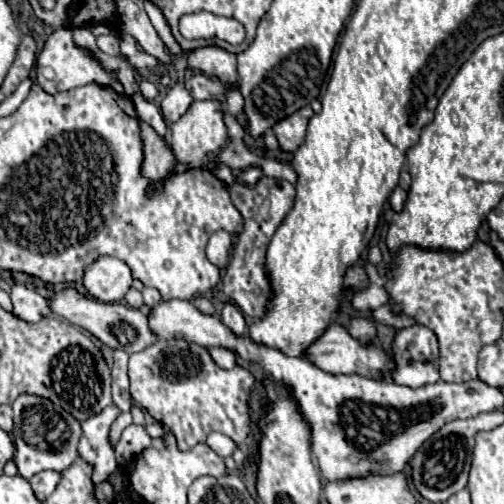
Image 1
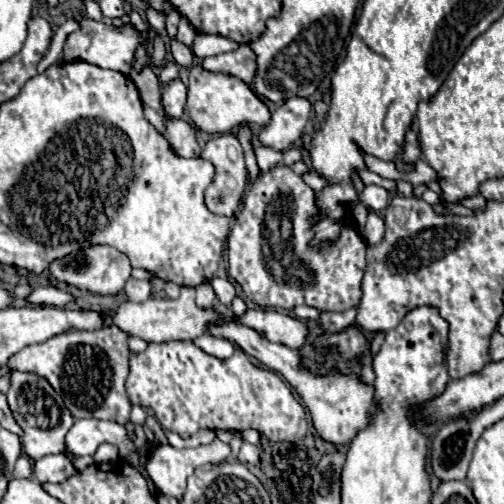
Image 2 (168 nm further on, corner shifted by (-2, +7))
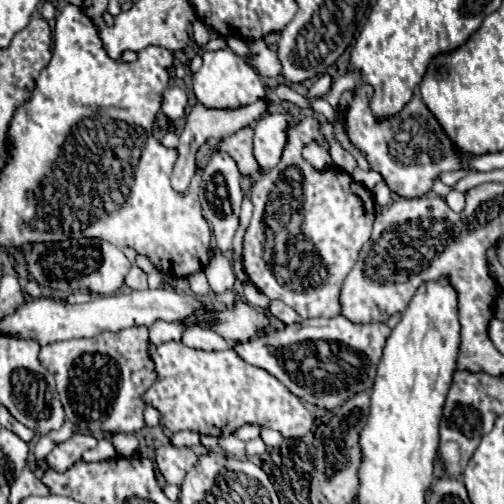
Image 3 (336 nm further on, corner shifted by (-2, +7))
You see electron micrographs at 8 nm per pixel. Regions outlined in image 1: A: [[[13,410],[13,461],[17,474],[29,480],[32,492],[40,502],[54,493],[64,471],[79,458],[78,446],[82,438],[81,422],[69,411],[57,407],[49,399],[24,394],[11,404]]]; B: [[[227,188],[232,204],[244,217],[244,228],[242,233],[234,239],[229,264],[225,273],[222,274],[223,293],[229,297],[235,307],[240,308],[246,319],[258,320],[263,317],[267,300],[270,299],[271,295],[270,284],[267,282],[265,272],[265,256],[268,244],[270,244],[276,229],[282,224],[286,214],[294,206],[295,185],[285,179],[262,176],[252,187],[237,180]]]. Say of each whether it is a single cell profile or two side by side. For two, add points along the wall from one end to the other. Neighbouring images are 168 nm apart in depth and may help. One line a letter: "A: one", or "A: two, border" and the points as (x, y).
A: two, border (60, 472), (51, 469), (41, 470), (29, 480)
B: one

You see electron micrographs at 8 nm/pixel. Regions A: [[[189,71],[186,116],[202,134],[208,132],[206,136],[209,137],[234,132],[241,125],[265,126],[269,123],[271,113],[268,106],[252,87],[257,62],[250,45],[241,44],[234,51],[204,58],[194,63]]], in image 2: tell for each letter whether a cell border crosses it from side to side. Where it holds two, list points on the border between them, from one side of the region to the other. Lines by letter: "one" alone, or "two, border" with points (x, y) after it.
A: two, border (198, 63), (212, 71), (226, 71), (239, 77), (251, 86)

